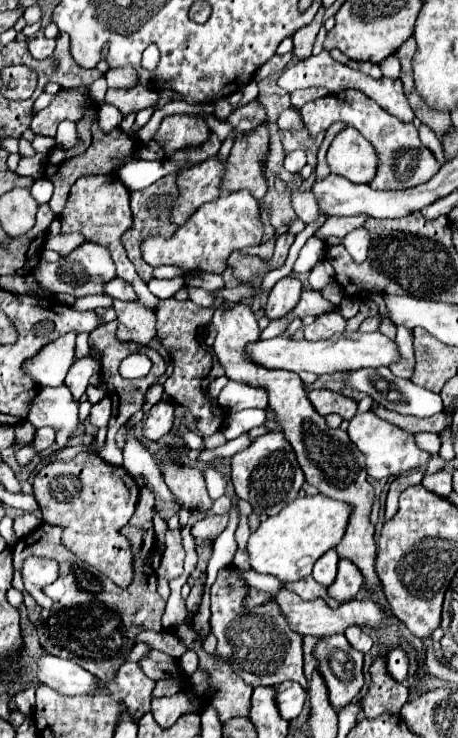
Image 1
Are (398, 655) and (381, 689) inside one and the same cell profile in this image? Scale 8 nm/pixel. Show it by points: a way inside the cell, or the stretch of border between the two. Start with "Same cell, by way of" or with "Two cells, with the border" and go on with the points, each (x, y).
Two cells, with the border (386, 653), (386, 670), (388, 671), (390, 678), (393, 678), (396, 682), (405, 683)

